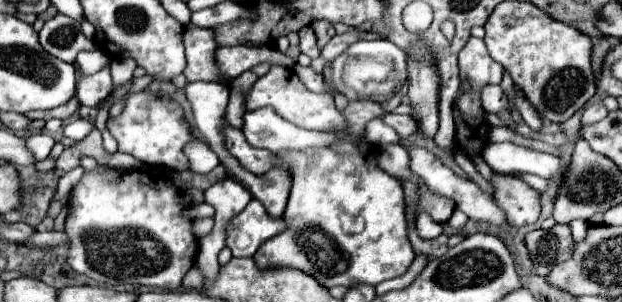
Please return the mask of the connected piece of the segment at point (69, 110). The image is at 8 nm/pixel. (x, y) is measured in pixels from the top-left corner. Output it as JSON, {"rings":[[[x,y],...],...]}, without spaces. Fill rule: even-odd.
{"rings":[[[71,98],[67,104],[63,104],[63,106],[59,106],[59,108],[53,108],[53,110],[37,110],[37,112],[27,112],[25,116],[29,116],[29,118],[45,118],[45,120],[51,120],[51,118],[69,118],[69,116],[73,116],[75,114],[75,110],[77,110],[77,100],[75,98]]]}

